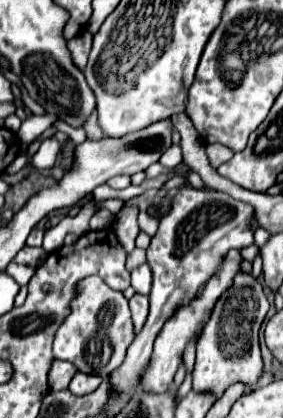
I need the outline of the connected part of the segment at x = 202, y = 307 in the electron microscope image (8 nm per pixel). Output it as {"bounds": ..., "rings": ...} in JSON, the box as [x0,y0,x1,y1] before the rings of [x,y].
{"bounds":[142,249,242,393],"rings":[[[238,249],[228,251],[228,253],[226,253],[226,259],[224,259],[224,263],[222,263],[222,269],[220,269],[218,273],[214,273],[214,275],[206,281],[202,293],[200,293],[198,297],[194,297],[186,307],[180,307],[180,309],[174,313],[174,317],[166,321],[164,329],[160,331],[160,335],[158,335],[158,339],[156,339],[156,343],[154,343],[154,353],[152,353],[152,359],[150,359],[150,367],[148,367],[146,375],[144,375],[144,379],[142,379],[142,389],[154,391],[154,393],[164,393],[166,389],[170,389],[170,385],[172,385],[172,381],[174,381],[174,375],[176,375],[176,371],[178,371],[178,365],[180,365],[180,361],[182,361],[182,353],[184,353],[186,343],[194,337],[194,333],[196,333],[198,329],[202,329],[202,327],[206,325],[206,321],[208,321],[208,317],[210,317],[210,311],[212,311],[212,307],[216,305],[218,297],[232,285],[234,275],[240,271],[240,261],[242,261],[242,257],[240,257],[240,251],[238,251]]]}

